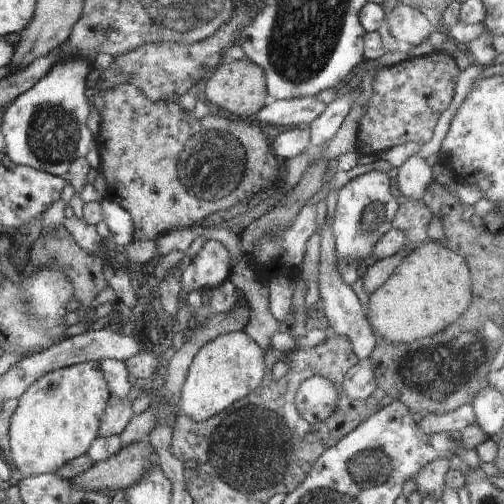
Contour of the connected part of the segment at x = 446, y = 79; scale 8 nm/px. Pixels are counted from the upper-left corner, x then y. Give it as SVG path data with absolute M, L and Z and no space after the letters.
M442 50L421 57L408 57L392 66L378 67L373 78L372 99L359 122L356 152L362 156L378 155L398 144L430 142L440 114L454 98L460 73L454 57Z

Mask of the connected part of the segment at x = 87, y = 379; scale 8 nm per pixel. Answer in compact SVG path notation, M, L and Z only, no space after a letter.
M100 361L57 368L37 378L20 395L9 426L14 466L21 478L55 473L70 460L86 454L100 435L101 418L111 395Z

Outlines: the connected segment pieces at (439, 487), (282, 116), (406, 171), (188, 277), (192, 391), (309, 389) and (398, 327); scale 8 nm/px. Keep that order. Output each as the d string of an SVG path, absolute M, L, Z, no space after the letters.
M436 458L416 474L416 492L425 498L441 498L444 492L446 472L450 462L446 458Z
M316 97L293 99L270 99L253 117L258 124L272 126L298 126L308 128L309 124L326 110L326 104L316 100Z
M417 155L410 156L394 180L398 190L408 198L423 200L424 192L432 184L432 167Z
M207 239L199 251L183 270L183 293L217 289L225 280L232 280L232 256L226 246L217 240Z
M244 329L218 336L194 356L181 390L179 413L194 422L204 422L250 394L262 382L264 374L264 353Z
M322 376L307 378L296 391L296 408L300 416L310 424L324 422L326 418L330 418L337 404L335 385Z
M430 242L412 250L390 278L370 294L367 319L386 342L406 344L434 336L456 322L470 306L472 296L471 272L463 257L444 243Z

